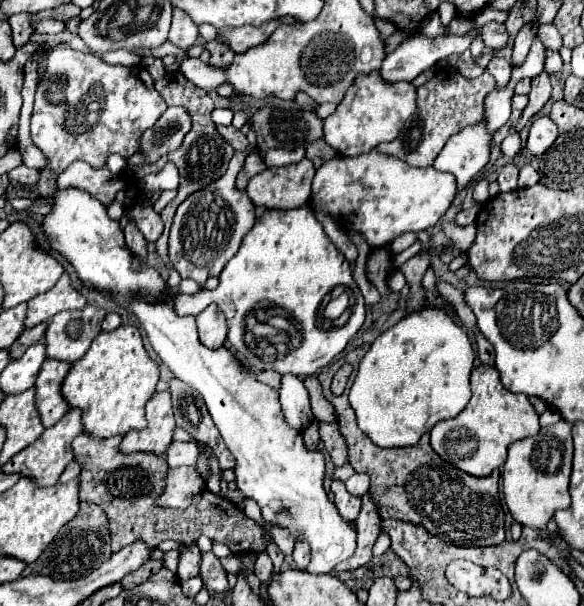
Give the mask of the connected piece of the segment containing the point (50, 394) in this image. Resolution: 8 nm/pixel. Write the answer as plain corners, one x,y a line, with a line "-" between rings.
48,358
40,368
34,388
36,388
36,404
40,408
40,418
44,420
46,428
56,424
70,410
68,400
62,396
62,382
68,370
70,370
68,362
52,358

